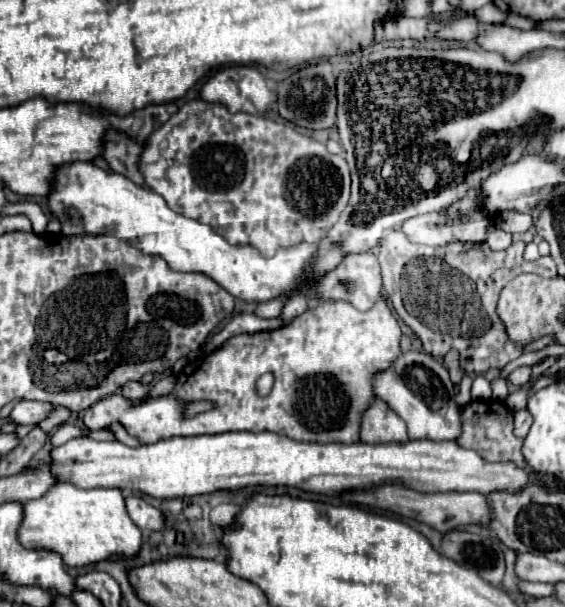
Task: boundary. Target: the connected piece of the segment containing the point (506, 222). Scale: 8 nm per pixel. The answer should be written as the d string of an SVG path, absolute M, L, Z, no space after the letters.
M504 211L504 215L498 215L496 221L504 231L510 231L510 233L528 231L532 227L532 223L534 223L530 215L524 215L520 211Z

